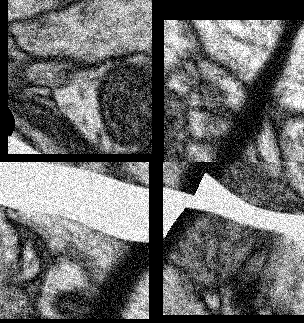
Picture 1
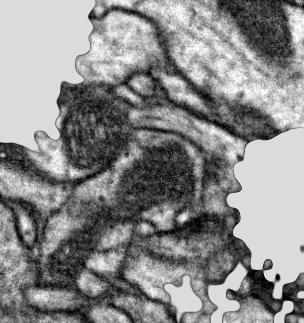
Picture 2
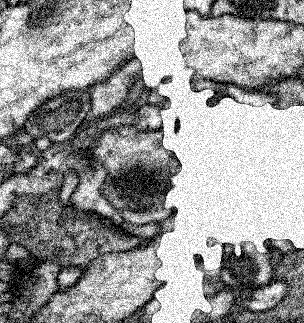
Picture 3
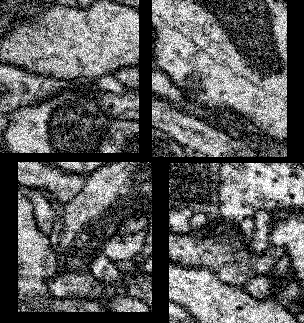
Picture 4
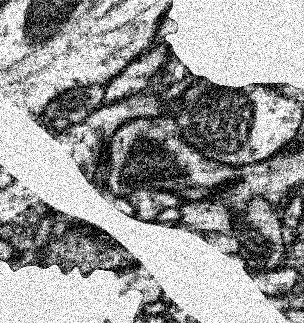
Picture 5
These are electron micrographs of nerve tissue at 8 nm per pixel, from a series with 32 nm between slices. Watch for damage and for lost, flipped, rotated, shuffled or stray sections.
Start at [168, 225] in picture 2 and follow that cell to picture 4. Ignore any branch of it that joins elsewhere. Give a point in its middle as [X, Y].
[179, 220]

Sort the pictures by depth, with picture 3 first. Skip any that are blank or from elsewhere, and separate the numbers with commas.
3, 1, 5, 2, 4

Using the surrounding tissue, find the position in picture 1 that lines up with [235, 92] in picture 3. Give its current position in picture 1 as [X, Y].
[104, 66]

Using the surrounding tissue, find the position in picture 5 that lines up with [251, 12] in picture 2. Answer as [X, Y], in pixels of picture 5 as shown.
[59, 5]

